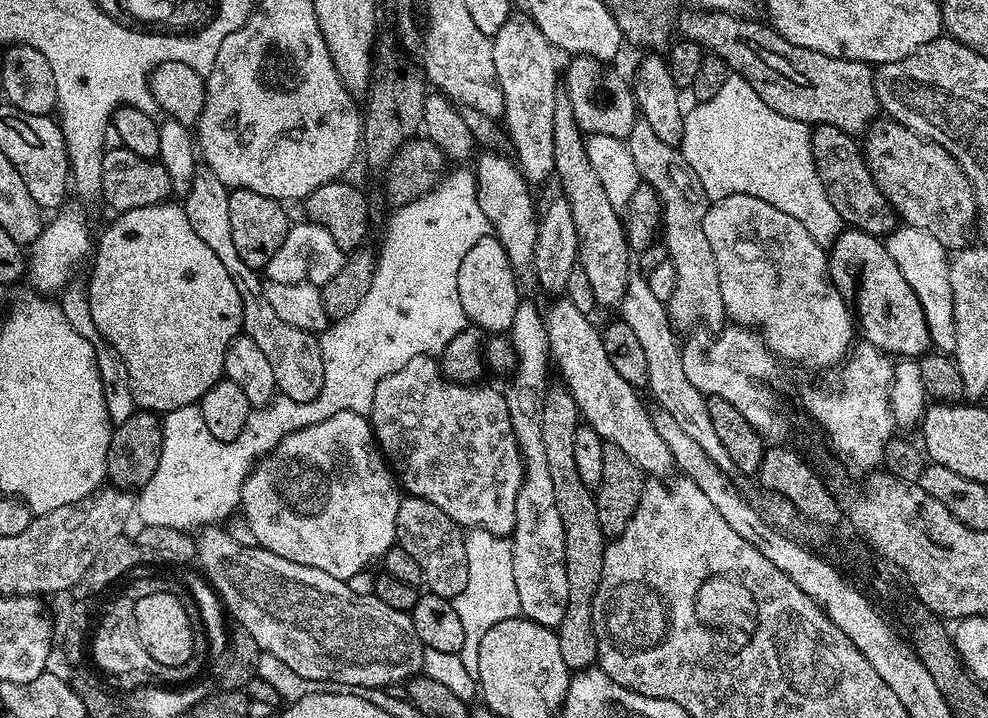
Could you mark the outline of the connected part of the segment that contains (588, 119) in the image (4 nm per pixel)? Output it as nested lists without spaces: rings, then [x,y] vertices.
[[[573,55],[568,69],[563,69],[568,78],[566,91],[570,98],[570,106],[574,110],[576,125],[584,134],[606,134],[610,138],[627,141],[630,130],[634,130],[638,119],[636,95],[632,93],[632,85],[623,80],[612,69],[611,63],[599,60],[594,56]]]

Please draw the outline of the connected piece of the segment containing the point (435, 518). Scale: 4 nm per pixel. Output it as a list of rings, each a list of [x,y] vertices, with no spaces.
[[[405,495],[398,506],[398,522],[396,523],[396,544],[414,562],[418,562],[418,570],[424,575],[422,584],[427,591],[438,594],[442,598],[455,601],[462,590],[466,590],[466,546],[465,533],[456,524],[450,514],[438,510],[434,502],[426,502],[426,498]]]

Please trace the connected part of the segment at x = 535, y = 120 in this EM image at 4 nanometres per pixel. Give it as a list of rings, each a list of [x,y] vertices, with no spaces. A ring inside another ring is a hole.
[[[513,15],[501,28],[496,31],[495,36],[492,37],[492,49],[494,50],[494,70],[498,74],[498,82],[500,89],[504,95],[504,115],[502,117],[503,123],[508,123],[508,136],[512,139],[512,144],[516,147],[515,159],[518,161],[518,167],[521,172],[529,181],[544,180],[547,176],[551,177],[555,173],[556,167],[554,166],[554,102],[556,101],[556,94],[558,85],[556,85],[556,74],[558,78],[558,68],[556,72],[556,56],[552,44],[542,34],[542,30],[538,30],[538,26],[527,15],[521,16]]]

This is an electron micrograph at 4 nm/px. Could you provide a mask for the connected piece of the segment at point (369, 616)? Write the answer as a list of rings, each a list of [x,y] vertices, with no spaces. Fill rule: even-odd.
[[[208,526],[199,534],[201,536],[198,536],[196,540],[198,564],[204,567],[209,582],[216,587],[217,594],[224,599],[229,614],[236,619],[235,623],[244,628],[246,634],[250,634],[250,638],[254,638],[254,642],[258,642],[261,653],[278,658],[278,662],[286,662],[286,666],[290,666],[290,670],[294,670],[294,674],[302,674],[302,678],[310,678],[311,680],[338,682],[348,690],[368,690],[364,688],[387,690],[392,685],[403,685],[411,680],[413,676],[421,675],[422,656],[425,647],[424,643],[418,638],[418,634],[414,634],[414,622],[409,613],[393,610],[391,606],[386,606],[386,602],[382,602],[378,597],[369,594],[367,591],[364,591],[365,593],[355,592],[349,581],[334,578],[334,574],[326,574],[326,570],[314,570],[314,566],[298,566],[298,562],[290,562],[290,558],[278,558],[278,554],[274,554],[265,548],[245,546],[234,542],[234,538],[230,538],[230,534],[223,527]]]

